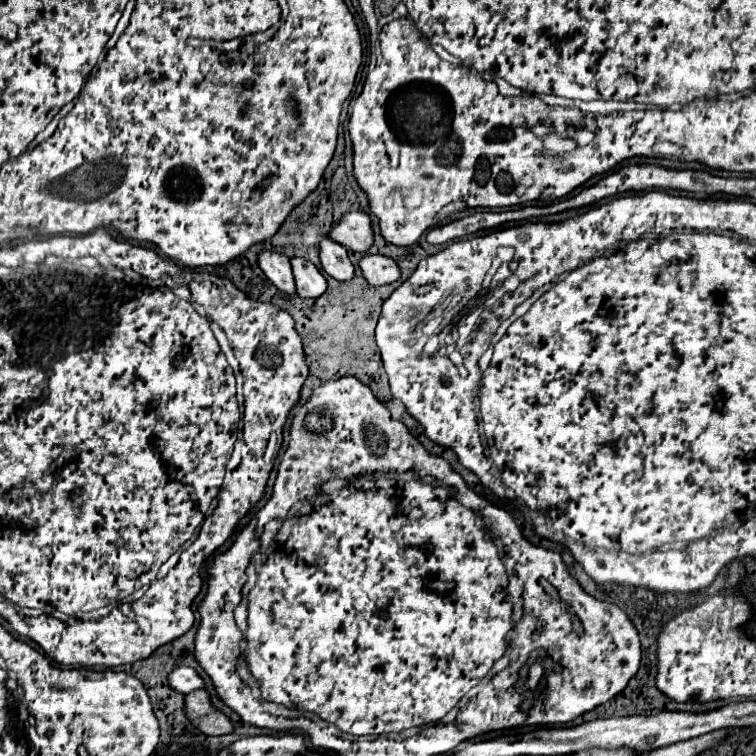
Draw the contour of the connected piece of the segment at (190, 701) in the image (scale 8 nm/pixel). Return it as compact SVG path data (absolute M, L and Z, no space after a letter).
M204 689L192 691L184 697L184 711L188 721L204 735L232 733L232 721L212 707L210 697Z

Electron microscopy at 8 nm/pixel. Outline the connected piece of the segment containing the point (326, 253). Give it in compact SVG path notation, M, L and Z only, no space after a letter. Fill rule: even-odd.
M332 239L320 241L320 263L324 273L336 281L350 281L354 277L354 265L348 259L348 251Z

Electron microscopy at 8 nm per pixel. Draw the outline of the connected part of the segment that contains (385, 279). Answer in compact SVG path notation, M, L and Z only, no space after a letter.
M364 255L360 259L360 269L362 269L362 277L370 285L386 285L400 279L398 265L384 255Z

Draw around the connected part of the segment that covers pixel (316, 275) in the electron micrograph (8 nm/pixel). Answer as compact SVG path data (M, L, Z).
M292 257L292 271L294 271L294 281L296 281L296 295L300 297L320 297L326 291L326 279L320 273L320 269L306 259Z

